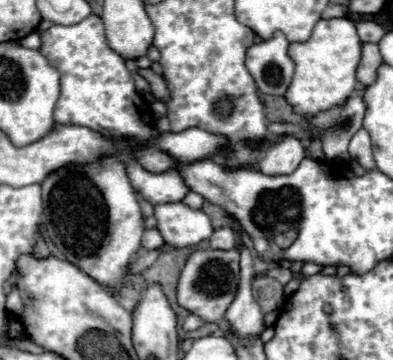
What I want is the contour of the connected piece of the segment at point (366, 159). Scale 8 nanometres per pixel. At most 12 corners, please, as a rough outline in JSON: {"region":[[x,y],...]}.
{"region":[[364,128],[354,134],[348,150],[366,170],[374,170],[370,136]]}

